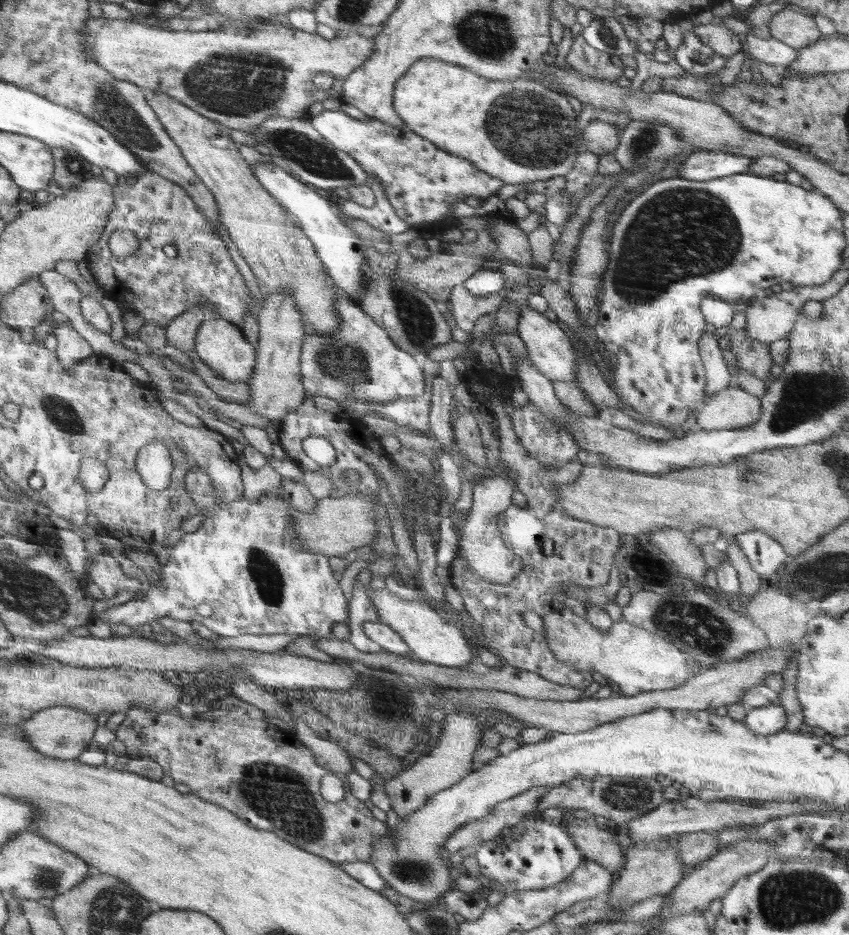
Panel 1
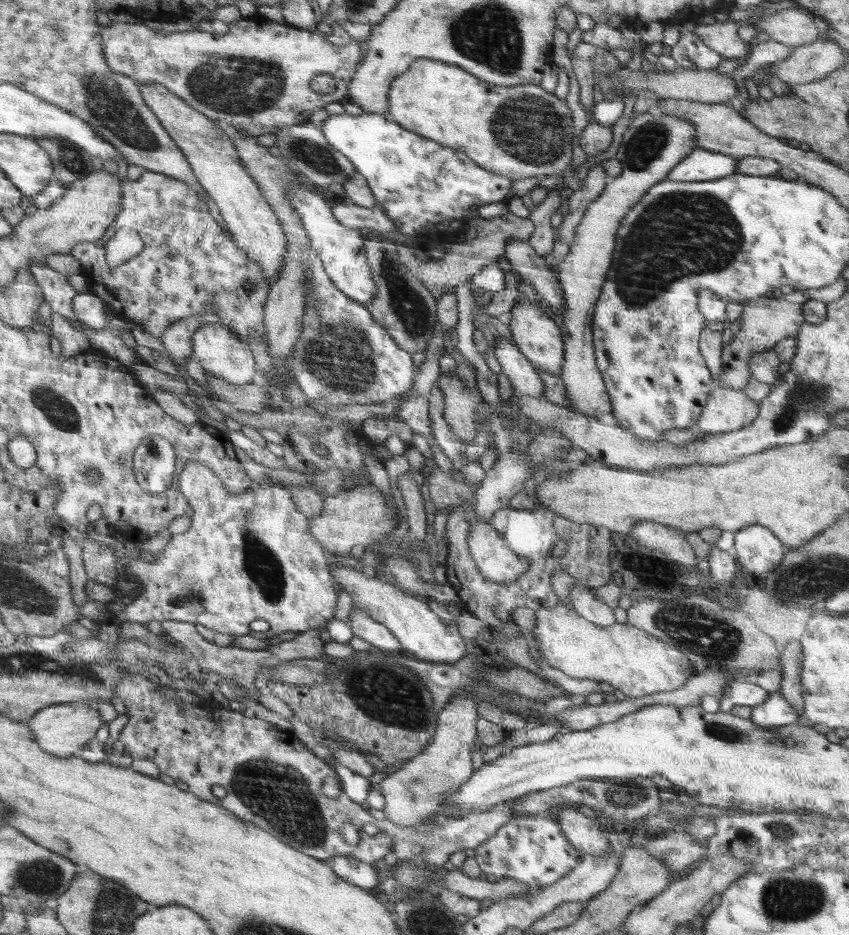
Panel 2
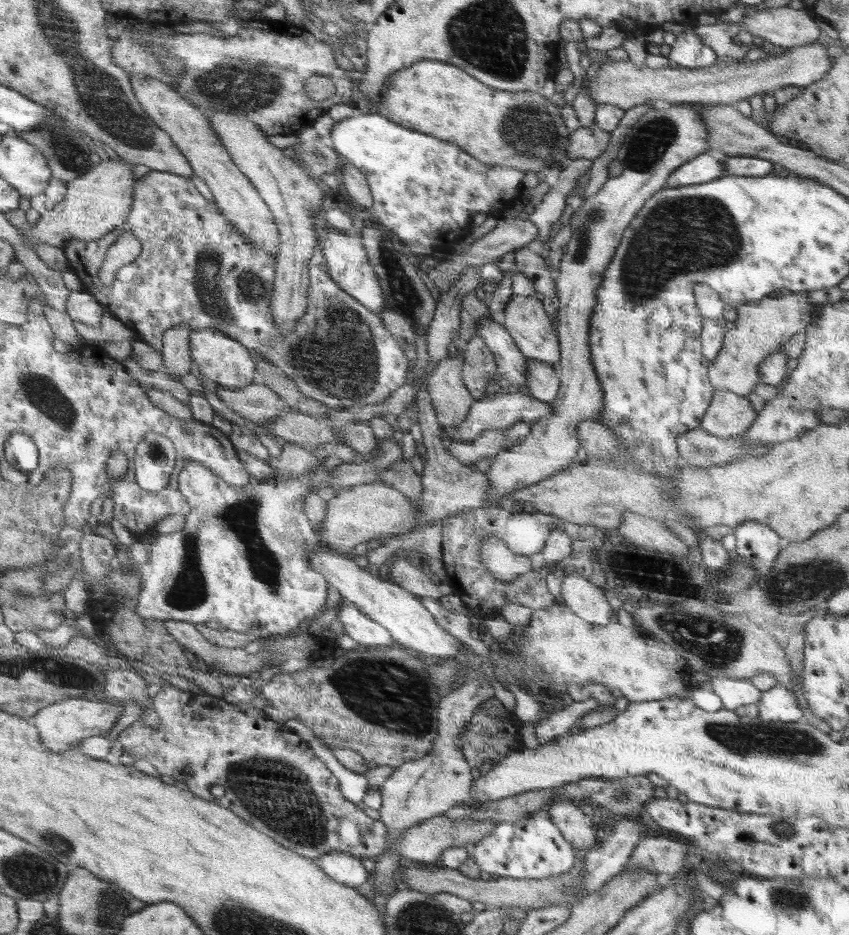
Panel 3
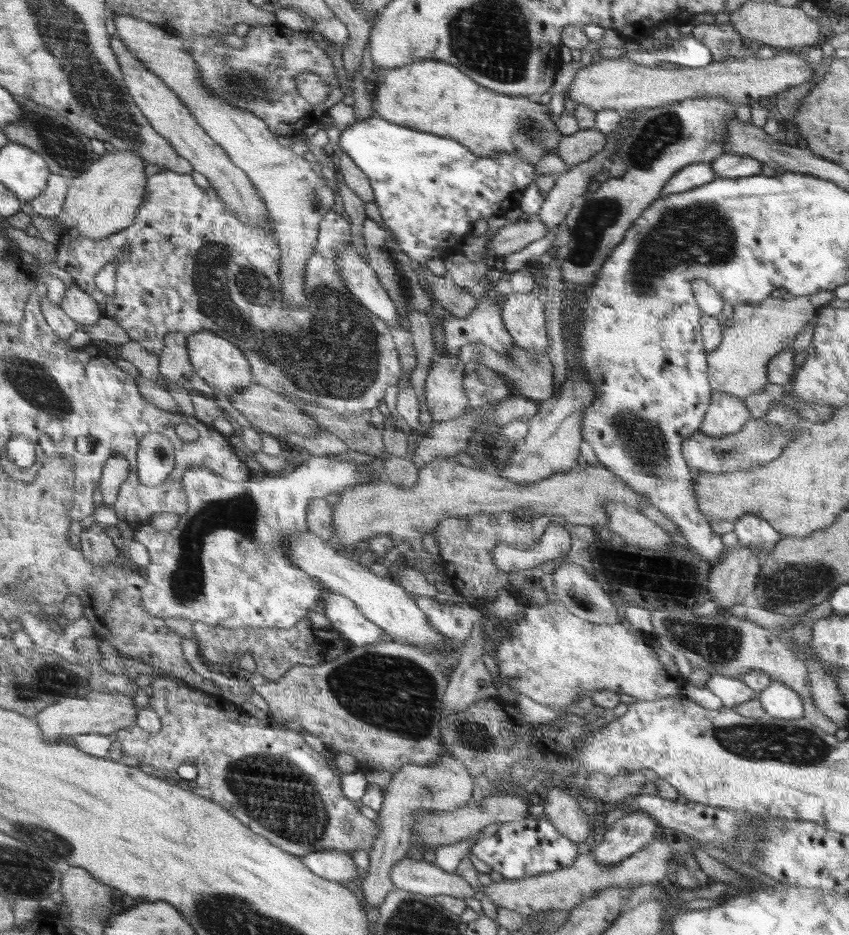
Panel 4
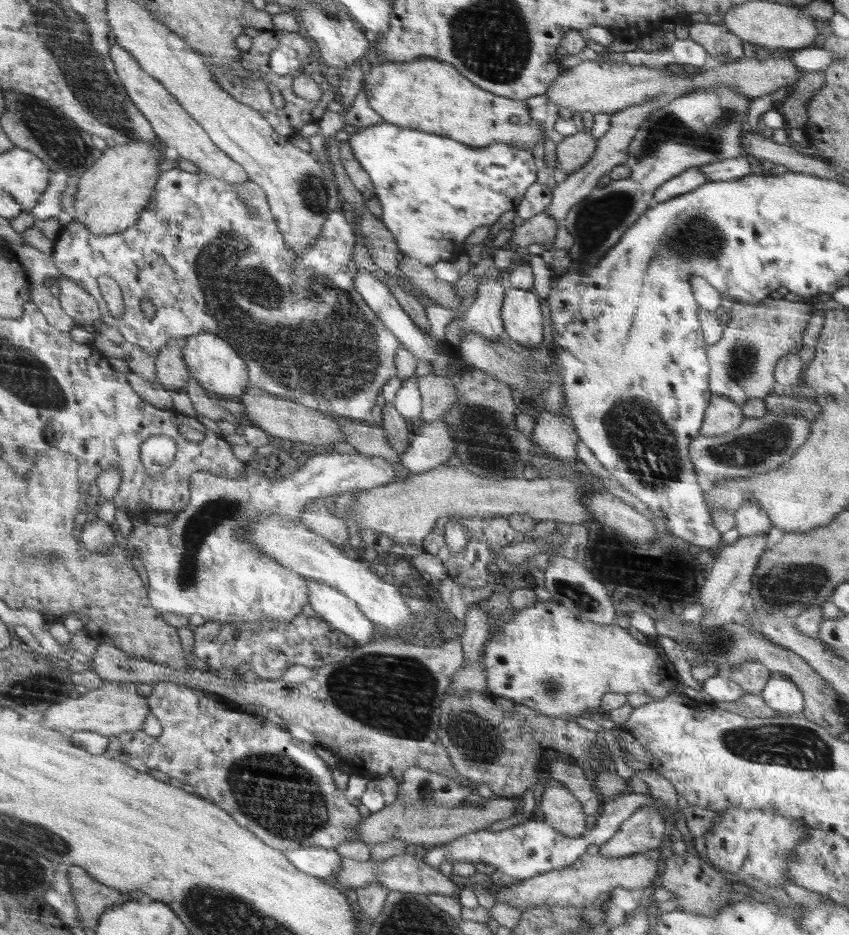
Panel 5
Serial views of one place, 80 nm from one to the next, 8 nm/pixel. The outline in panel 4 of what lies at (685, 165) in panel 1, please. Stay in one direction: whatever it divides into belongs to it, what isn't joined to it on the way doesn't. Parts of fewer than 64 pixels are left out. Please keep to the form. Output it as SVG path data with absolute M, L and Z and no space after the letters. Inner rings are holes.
M694 162L681 168L668 183L665 184L661 196L668 196L675 192L684 192L691 188L713 181L715 172L711 169L711 162Z

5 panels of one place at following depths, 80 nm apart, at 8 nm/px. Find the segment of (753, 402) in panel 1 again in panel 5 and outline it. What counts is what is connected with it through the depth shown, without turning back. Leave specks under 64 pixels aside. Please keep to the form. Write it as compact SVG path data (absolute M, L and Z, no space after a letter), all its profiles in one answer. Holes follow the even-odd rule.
M712 393L712 402L705 411L705 420L702 423L700 434L702 436L725 435L736 431L745 420L744 411L736 401L728 396Z

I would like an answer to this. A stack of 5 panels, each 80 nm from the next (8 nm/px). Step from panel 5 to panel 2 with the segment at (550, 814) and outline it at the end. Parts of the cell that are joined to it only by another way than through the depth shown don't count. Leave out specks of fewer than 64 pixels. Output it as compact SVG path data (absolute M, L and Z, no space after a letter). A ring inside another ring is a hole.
M561 807L553 811L553 818L560 825L562 832L578 850L586 855L601 857L608 848L604 834L594 828L595 820L580 814L577 808Z

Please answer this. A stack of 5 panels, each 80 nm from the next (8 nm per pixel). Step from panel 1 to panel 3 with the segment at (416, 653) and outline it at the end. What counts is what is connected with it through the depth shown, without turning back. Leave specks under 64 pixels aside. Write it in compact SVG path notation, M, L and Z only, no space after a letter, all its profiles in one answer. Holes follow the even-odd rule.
M320 546L320 550L314 551L309 556L309 564L318 572L325 574L330 586L336 588L342 598L353 602L362 614L386 628L395 642L400 642L402 646L410 648L415 653L431 661L439 661L454 656L462 646L462 642L450 636L434 622L432 614L424 608L415 594L410 594L404 588L392 582L386 582L385 579L380 580L372 576L368 570L362 570L362 568L358 570L352 558L350 560L342 558L340 554L334 554L332 549Z

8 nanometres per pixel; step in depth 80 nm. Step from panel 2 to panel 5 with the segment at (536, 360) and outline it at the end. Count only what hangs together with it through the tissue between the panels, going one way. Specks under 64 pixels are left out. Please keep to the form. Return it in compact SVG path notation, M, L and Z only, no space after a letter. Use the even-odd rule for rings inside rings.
M507 290L501 316L505 334L523 347L538 346L544 340L540 302L532 290Z

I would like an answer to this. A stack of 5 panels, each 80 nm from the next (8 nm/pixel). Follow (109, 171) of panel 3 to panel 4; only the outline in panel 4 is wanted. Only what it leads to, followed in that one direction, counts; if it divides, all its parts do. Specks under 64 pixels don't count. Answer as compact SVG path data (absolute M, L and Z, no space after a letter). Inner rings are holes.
M114 149L71 179L61 213L54 216L61 228L60 234L76 229L80 236L98 240L133 226L149 182L149 176L144 173L147 164L138 153Z

